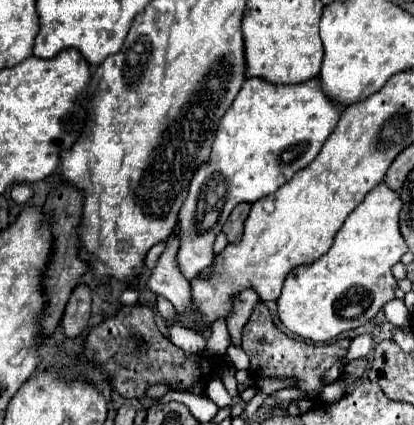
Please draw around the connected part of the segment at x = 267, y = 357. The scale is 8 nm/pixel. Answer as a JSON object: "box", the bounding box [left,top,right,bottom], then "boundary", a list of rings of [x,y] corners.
{"box":[242,301,350,396],"boundary":[[[262,301],[255,306],[250,322],[246,324],[242,334],[242,350],[248,354],[254,374],[266,374],[276,378],[296,378],[298,388],[306,390],[312,396],[320,396],[322,388],[326,386],[322,380],[322,374],[346,354],[348,344],[350,344],[348,340],[338,340],[334,344],[308,344],[302,340],[292,340],[274,326],[272,316]]]}

